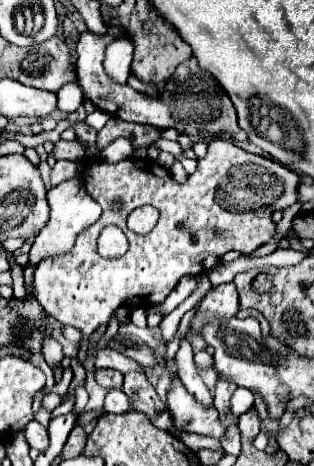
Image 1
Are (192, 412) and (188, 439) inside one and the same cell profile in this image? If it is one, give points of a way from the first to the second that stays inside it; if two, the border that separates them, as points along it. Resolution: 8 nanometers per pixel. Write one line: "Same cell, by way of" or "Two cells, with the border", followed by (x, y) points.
Two cells, with the border (184, 431), (192, 432), (195, 434), (202, 434), (220, 440)

